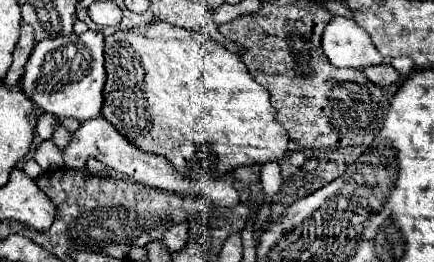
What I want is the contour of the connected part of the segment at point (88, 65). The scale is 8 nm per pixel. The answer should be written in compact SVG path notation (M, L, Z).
M85 31L83 35L63 35L55 39L43 39L35 45L27 65L21 89L23 93L47 113L67 119L75 117L81 123L101 115L103 107L103 33Z

